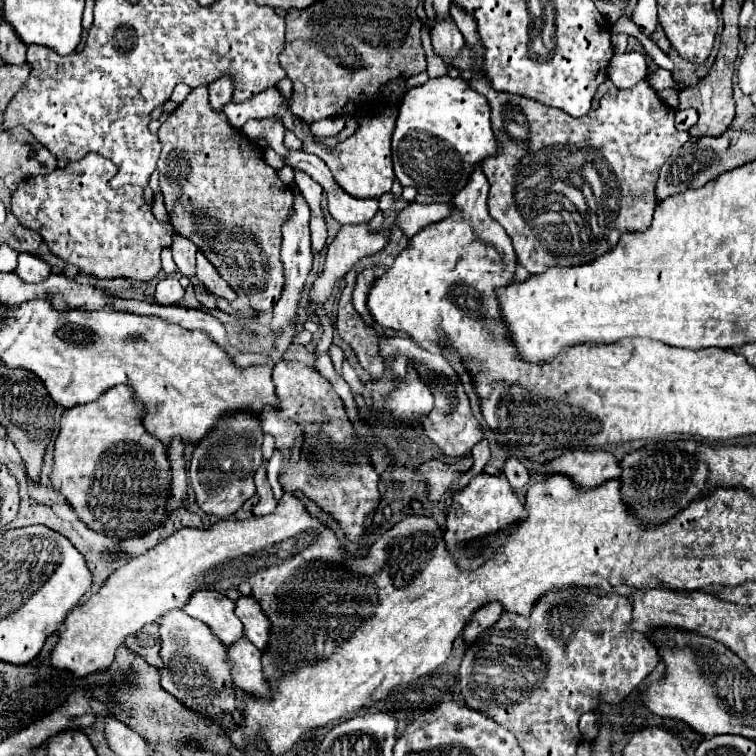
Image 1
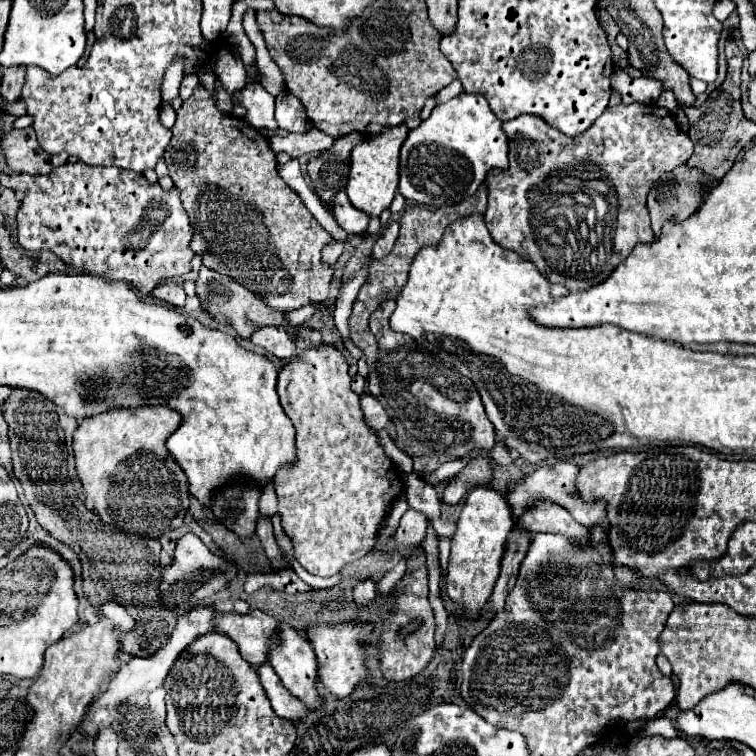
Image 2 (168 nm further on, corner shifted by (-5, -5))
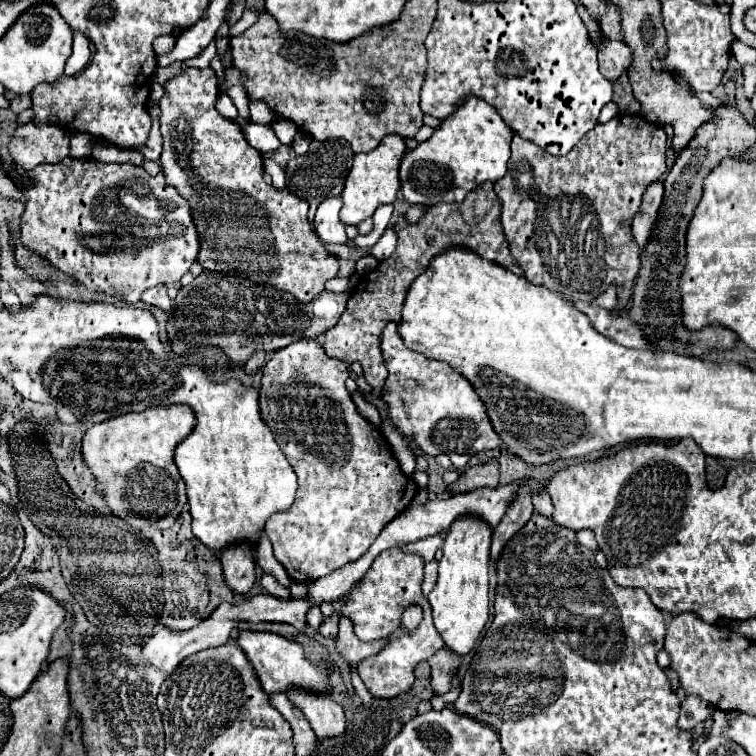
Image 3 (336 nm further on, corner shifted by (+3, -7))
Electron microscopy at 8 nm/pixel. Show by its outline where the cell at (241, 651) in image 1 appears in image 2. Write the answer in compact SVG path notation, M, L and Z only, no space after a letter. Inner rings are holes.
M269 664L257 666L257 674L277 716L287 720L297 720L305 716L305 704L293 694L289 694L289 690L285 690L285 686L281 684L281 680L277 678L277 674L271 670Z

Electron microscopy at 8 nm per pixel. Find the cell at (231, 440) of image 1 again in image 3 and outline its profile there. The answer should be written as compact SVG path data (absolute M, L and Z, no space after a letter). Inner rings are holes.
M247 544L227 548L221 554L223 578L233 594L247 594L255 582L255 556Z

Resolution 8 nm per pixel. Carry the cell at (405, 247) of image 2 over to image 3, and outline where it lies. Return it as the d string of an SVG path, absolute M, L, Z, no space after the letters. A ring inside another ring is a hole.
M485 182L477 190L469 192L461 204L437 204L429 208L429 212L417 224L405 226L397 234L399 234L399 242L395 254L379 262L379 266L371 274L359 280L359 284L353 288L349 296L345 312L341 314L339 322L329 332L325 332L325 342L323 342L325 354L329 358L337 358L347 364L359 362L365 370L365 380L373 386L375 392L383 388L387 378L385 362L381 356L381 332L387 322L401 320L405 292L409 290L409 284L421 272L425 272L433 256L441 254L445 248L451 246L465 246L477 252L481 258L491 260L511 270L517 276L525 276L525 272L509 252L501 228L501 200L499 196L495 196L493 182Z

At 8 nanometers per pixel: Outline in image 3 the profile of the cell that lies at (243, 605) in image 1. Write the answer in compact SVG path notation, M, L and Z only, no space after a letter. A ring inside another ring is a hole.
M289 692L289 700L305 714L317 738L333 738L347 730L343 708L331 696L317 696L309 692Z

